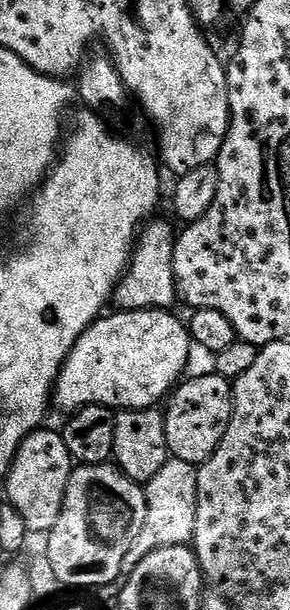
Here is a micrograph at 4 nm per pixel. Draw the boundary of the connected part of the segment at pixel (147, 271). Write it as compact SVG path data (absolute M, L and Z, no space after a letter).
M152 219L141 228L138 244L132 254L120 284L116 286L114 305L117 310L125 309L167 309L177 304L176 280L172 267L172 255L176 246L177 230L171 229L164 221Z

